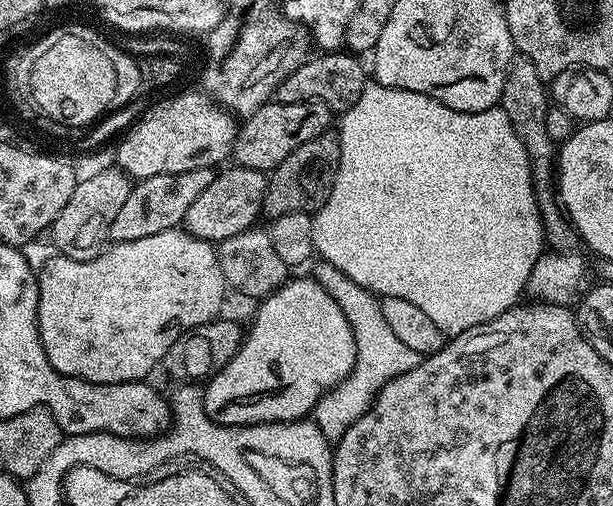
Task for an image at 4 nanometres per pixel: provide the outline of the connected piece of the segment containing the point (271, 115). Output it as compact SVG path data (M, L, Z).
M272 100L247 118L236 128L235 142L231 148L234 164L240 169L257 169L270 171L276 169L301 143L309 143L309 139L317 139L317 135L328 132L332 128L333 114L331 109L320 101L305 103L281 103Z

